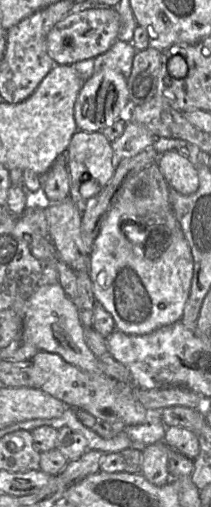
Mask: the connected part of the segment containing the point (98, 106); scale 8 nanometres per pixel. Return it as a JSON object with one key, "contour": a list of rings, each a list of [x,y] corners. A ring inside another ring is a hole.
{"contour":[[[102,67],[84,81],[79,91],[74,105],[77,128],[86,132],[102,131],[118,118],[126,116],[130,106],[127,78],[119,69]]]}

